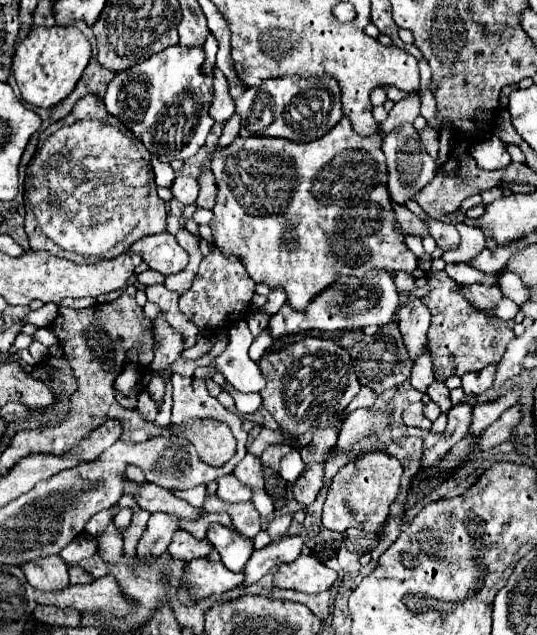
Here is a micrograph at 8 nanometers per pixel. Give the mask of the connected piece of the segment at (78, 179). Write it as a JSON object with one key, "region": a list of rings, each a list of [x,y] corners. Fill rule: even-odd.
{"region":[[[94,95],[82,97],[72,109],[72,117],[78,123],[62,127],[50,135],[28,165],[24,201],[29,202],[40,229],[58,247],[78,255],[96,257],[124,241],[134,227],[130,241],[164,231],[166,209],[157,195],[148,149],[134,140],[136,138],[128,127],[112,117],[104,103]],[[144,211],[146,219],[142,219]]]}

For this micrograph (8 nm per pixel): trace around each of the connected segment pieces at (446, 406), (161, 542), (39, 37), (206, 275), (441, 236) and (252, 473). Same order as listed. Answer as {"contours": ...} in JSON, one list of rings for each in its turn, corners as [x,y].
{"contours":[[[[432,381],[430,387],[426,389],[426,393],[430,395],[432,401],[436,401],[442,407],[442,413],[448,413],[452,403],[450,403],[450,389],[442,383],[442,381]]],[[[152,513],[148,527],[144,531],[144,537],[138,541],[136,553],[144,559],[160,557],[166,551],[178,527],[180,527],[180,521],[176,521],[176,517],[168,517],[166,513]]],[[[76,25],[32,27],[26,39],[16,45],[14,53],[14,79],[22,93],[22,99],[36,107],[52,107],[60,103],[78,83],[92,55],[90,41]]],[[[212,249],[200,263],[198,275],[192,287],[180,295],[180,311],[206,335],[218,335],[228,331],[236,321],[242,321],[250,313],[250,299],[256,283],[248,277],[244,263],[238,257],[228,257],[220,249]]],[[[440,221],[430,223],[430,235],[436,239],[436,243],[442,251],[454,251],[460,243],[460,235],[458,235],[456,227],[440,223]]],[[[246,455],[234,469],[234,475],[238,481],[244,485],[250,485],[250,489],[260,489],[266,491],[266,483],[262,477],[262,463],[254,455]]]]}

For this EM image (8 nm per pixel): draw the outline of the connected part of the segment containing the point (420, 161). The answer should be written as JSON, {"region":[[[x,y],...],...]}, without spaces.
{"region":[[[412,123],[402,125],[400,129],[394,129],[392,133],[386,133],[384,143],[382,143],[384,155],[386,155],[386,165],[388,165],[388,191],[394,203],[404,205],[408,199],[414,197],[416,191],[420,191],[424,185],[428,185],[432,181],[432,177],[436,175],[438,167],[436,163],[430,159],[430,155],[426,153],[426,147],[420,139],[420,133],[414,129]]]}

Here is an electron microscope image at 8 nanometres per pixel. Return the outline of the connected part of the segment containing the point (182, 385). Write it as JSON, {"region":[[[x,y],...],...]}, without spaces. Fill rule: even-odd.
{"region":[[[172,375],[172,385],[174,385],[174,419],[172,423],[186,423],[192,419],[192,413],[198,413],[200,417],[212,417],[216,421],[224,421],[230,425],[238,449],[234,455],[232,465],[236,465],[244,455],[246,455],[246,437],[248,433],[242,427],[242,419],[234,413],[230,413],[226,407],[220,405],[216,397],[212,397],[206,389],[204,379],[196,377],[182,377],[182,375]]]}

